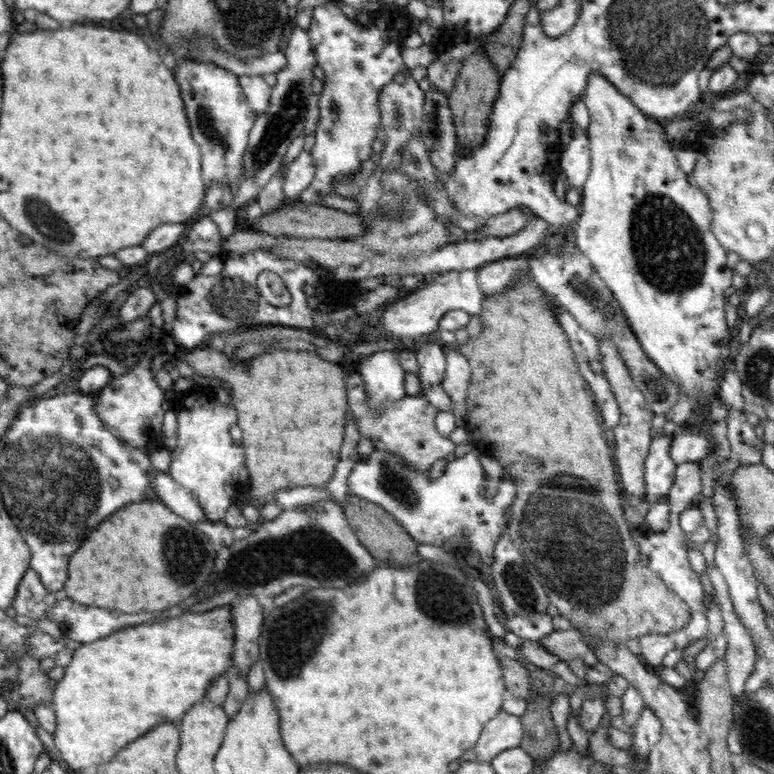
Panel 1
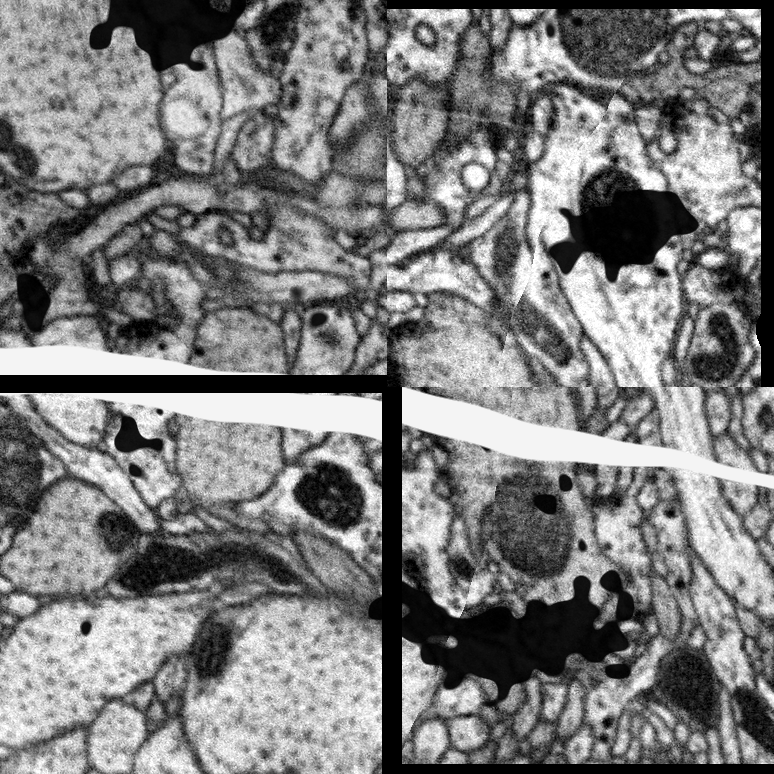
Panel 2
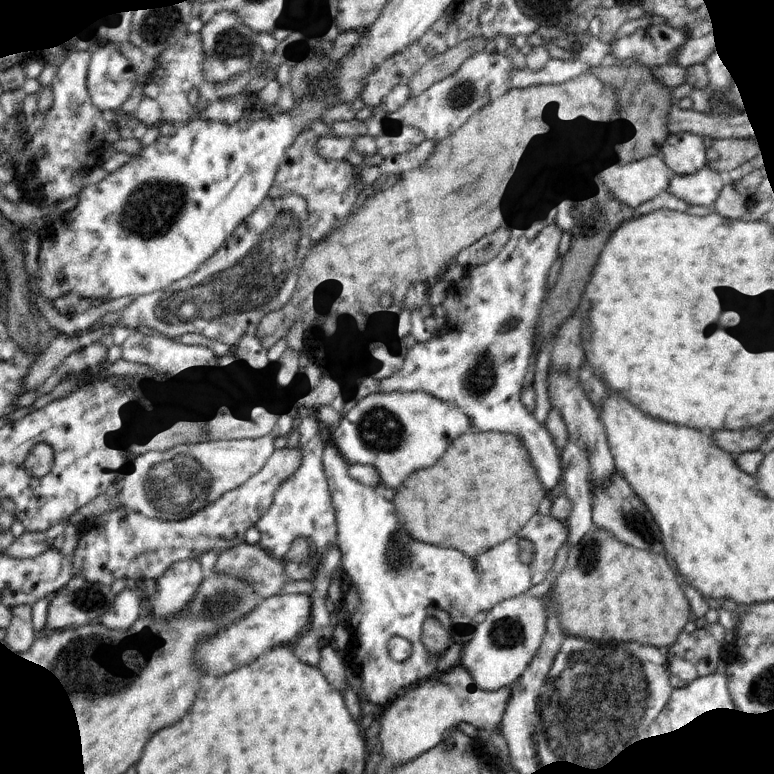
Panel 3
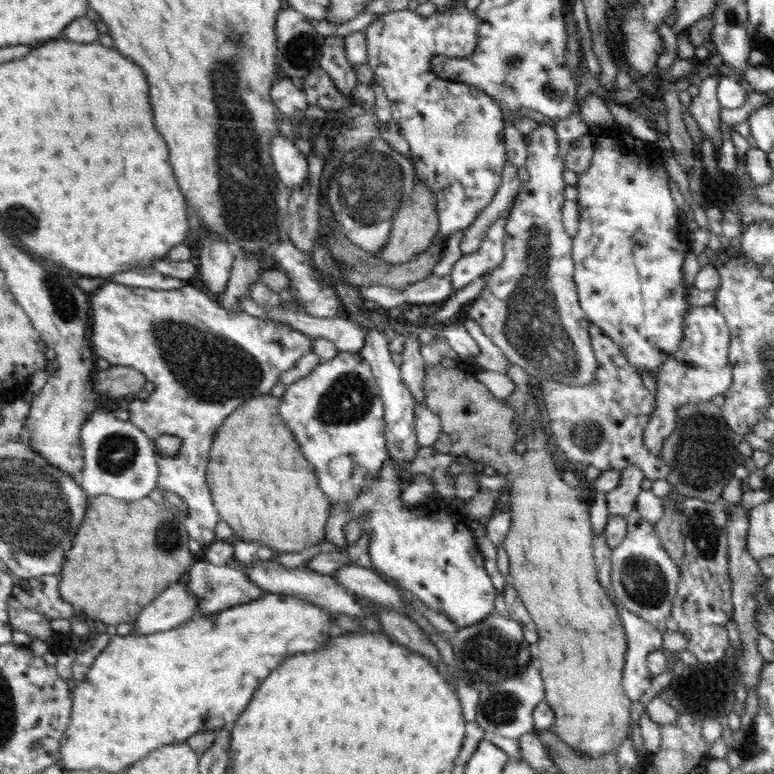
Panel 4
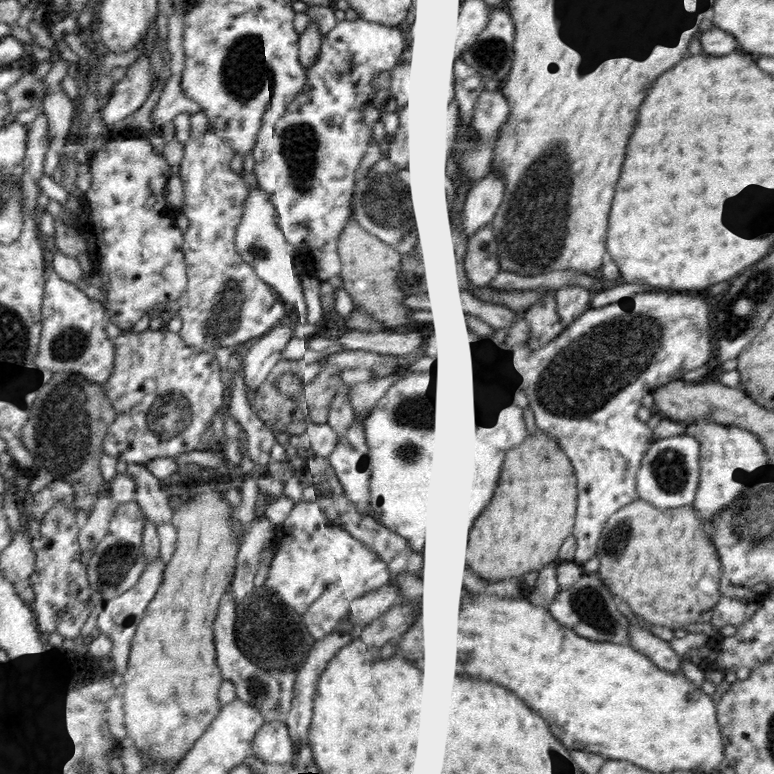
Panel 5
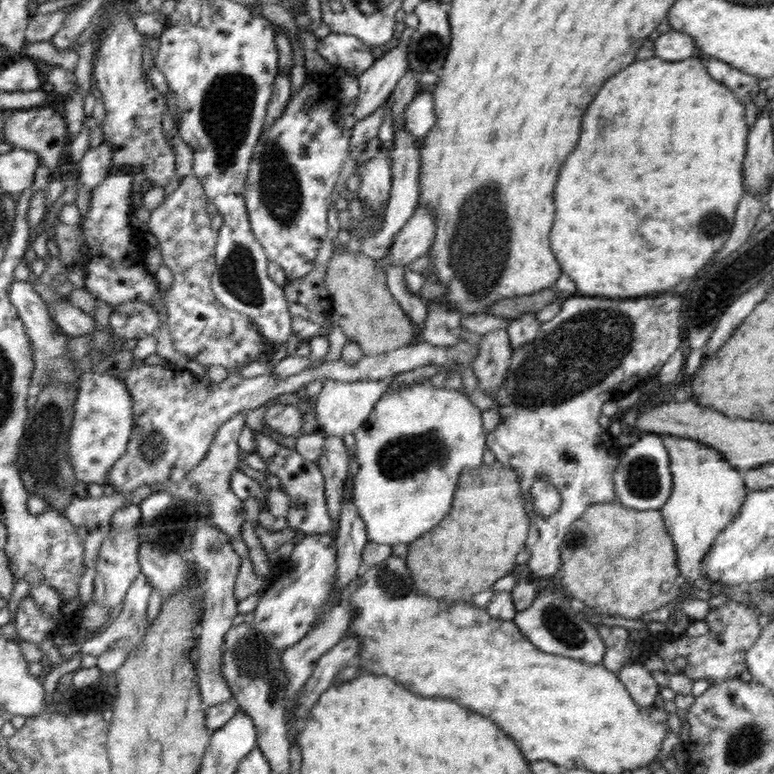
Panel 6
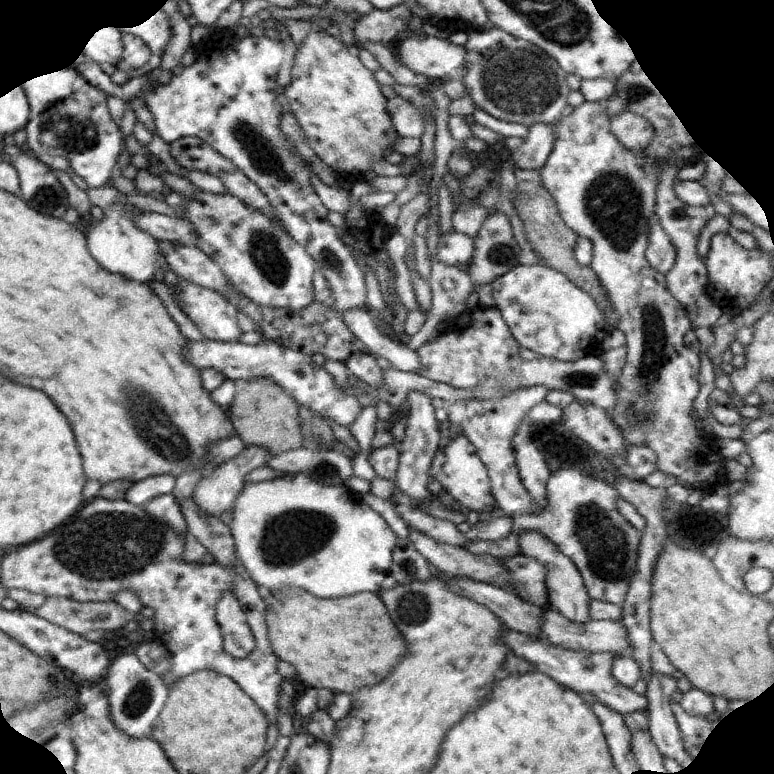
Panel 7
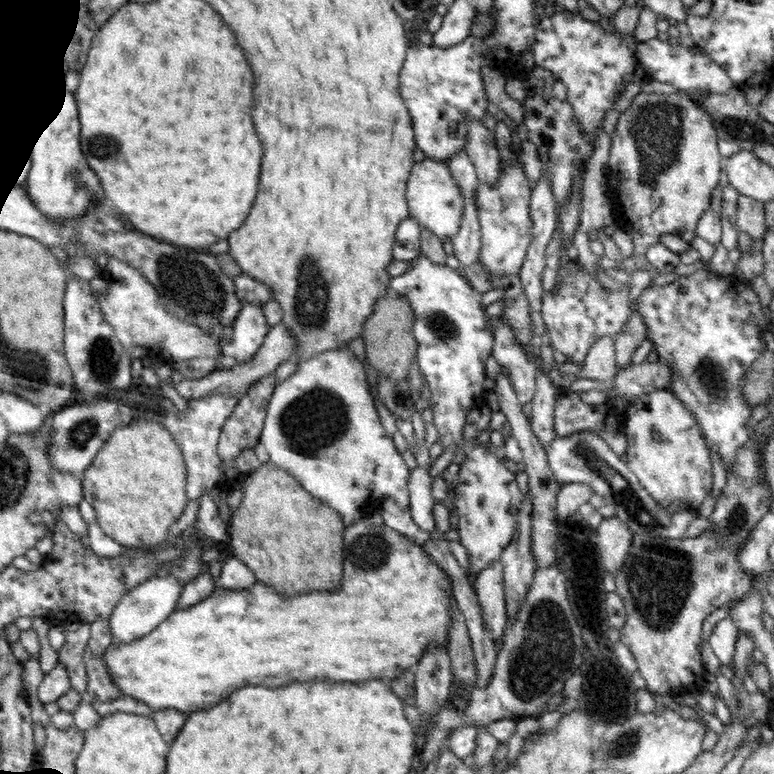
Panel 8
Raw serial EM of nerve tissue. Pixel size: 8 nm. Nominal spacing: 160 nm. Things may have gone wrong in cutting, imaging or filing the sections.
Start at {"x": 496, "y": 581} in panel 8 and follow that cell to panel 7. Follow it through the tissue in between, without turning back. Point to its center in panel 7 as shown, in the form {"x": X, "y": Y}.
{"x": 568, "y": 593}

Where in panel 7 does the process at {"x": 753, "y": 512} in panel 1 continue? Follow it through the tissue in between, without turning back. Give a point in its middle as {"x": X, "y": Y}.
{"x": 765, "y": 358}

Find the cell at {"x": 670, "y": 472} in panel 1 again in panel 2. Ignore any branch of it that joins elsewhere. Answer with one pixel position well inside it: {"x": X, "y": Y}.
{"x": 606, "y": 470}

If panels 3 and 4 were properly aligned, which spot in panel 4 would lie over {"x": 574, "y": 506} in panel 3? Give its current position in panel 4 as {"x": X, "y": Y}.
{"x": 218, "y": 554}

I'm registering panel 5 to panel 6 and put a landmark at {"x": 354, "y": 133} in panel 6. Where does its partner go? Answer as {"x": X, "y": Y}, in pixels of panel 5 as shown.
{"x": 375, "y": 124}

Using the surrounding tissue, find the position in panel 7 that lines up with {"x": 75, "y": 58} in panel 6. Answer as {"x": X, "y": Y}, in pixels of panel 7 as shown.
{"x": 344, "y": 5}

